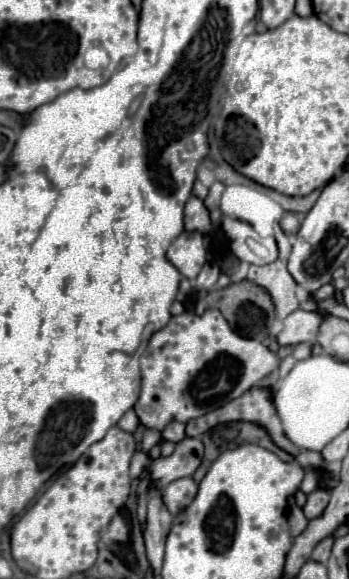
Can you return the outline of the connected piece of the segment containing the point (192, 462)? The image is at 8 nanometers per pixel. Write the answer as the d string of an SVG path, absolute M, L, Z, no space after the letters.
M186 437L180 443L176 443L174 453L168 457L152 459L148 453L136 451L130 462L129 473L132 478L137 479L141 470L146 469L150 473L150 487L162 489L170 481L190 477L198 469L202 455L204 455L202 441Z

